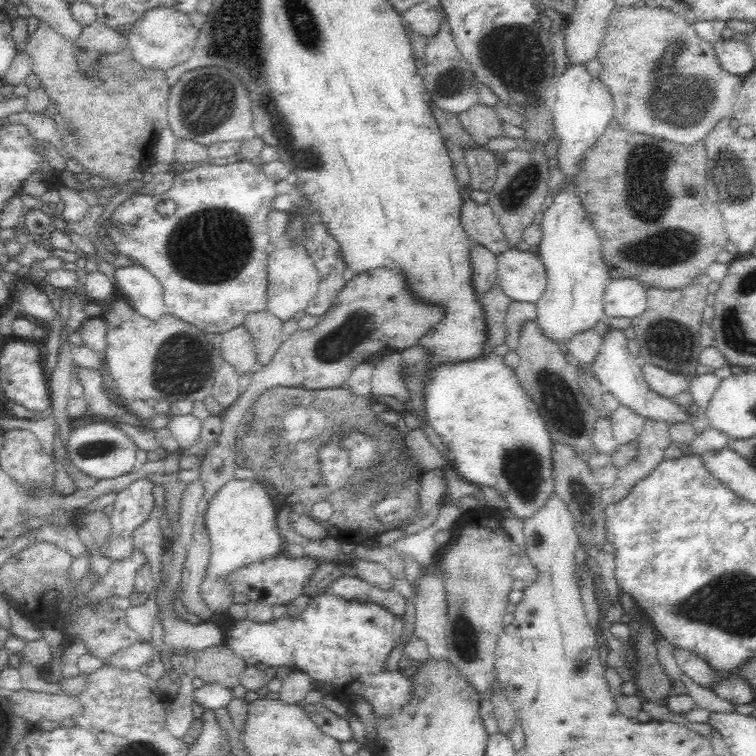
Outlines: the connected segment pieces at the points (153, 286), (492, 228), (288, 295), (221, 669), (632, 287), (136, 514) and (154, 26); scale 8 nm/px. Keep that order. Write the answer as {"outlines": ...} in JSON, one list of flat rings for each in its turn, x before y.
{"outlines":[[[142,265,121,266,113,272,118,293,142,316,157,321,167,315,163,286]],[[469,187,459,188,462,197,460,208,460,224,467,238,473,245,480,245,498,256,508,249,504,232,496,215,487,204,478,204,470,198]],[[272,209,267,216,268,233,270,234,270,253,268,255,268,286,267,286,267,311,283,321,290,320,293,316,305,310,308,303,318,292,320,273,314,264,314,259,307,253,302,245,290,245,285,233,286,224,290,215,286,211]],[[222,644,198,651,194,672,207,683,218,682,232,689,239,684,240,673,247,665,227,644]],[[630,278,611,279,603,296,607,317,630,318,640,316,647,307,647,288]],[[148,479,138,480,118,492,110,515,112,530,106,557,117,561,133,554,134,530,150,516,154,507,154,486,155,482]],[[156,6,143,13,127,35,127,46,132,51,134,61,143,67,167,71,169,68,186,62,196,44,199,29,194,15,181,12,174,7]]]}

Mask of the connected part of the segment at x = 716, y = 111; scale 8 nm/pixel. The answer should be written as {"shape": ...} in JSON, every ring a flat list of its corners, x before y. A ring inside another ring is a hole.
{"shape":[[618,5,613,11,608,20,606,33,596,57,602,64,602,69,599,72,599,80,602,84,605,84,606,89,610,91,612,99,614,99,613,118,624,130,628,130,628,132,646,132,646,134,650,134,650,136,664,138,664,140,678,142,678,144,696,144,696,142,700,142,700,140,710,132,710,128,714,128,714,125,718,124,722,118,734,115,736,106,740,104,741,87,744,77,741,75,728,74,720,67,720,63,716,60,716,53,714,52,712,43,698,38,692,24,688,23,682,16,675,14,672,9,649,7,647,5,642,7,625,7]]}

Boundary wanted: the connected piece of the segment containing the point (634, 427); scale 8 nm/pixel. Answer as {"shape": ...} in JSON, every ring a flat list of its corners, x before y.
{"shape":[[620,405,608,417,611,420,615,442,619,446,639,440,646,426,643,416,624,405]]}

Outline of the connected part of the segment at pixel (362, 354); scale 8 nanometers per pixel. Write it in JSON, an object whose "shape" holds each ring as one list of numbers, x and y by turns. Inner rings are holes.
{"shape":[[372,268,362,274,354,274,350,279,346,280,346,284,342,286,342,290,338,292,338,296,334,298,332,306,318,317,318,324,314,328,308,330,298,330,294,334,286,336,286,340,280,345,277,353,274,355,272,362,263,367,258,367,253,374,252,382,241,395,226,408,222,413,222,433,218,438,217,446,209,448,202,458,204,458,204,466,202,466,202,483,204,483,204,498,198,504,198,518,195,520,193,530,193,541,187,549,187,557,185,560,181,581,182,584,182,602,184,606,198,614,202,620,207,623,212,616,212,611,206,607,202,595,200,595,200,586,203,582,208,567,208,558,210,558,210,539,206,535,206,527,202,527,202,518,205,516,206,508,214,494,219,488,233,480,237,465,235,462,235,445,237,438,240,436,241,427,246,422,245,414,249,408,258,400,258,397,268,390,268,388,277,386,286,387,304,387,308,390,320,390,340,388,345,386,350,378,352,371,363,362,369,361,372,357,382,353,400,350,403,351,411,346,419,344,421,338,432,331,432,328,444,318,445,308,442,306,432,306,432,304,424,304,422,300,418,300,410,290,408,284,404,280,404,276,400,272,396,272,394,268]]}

